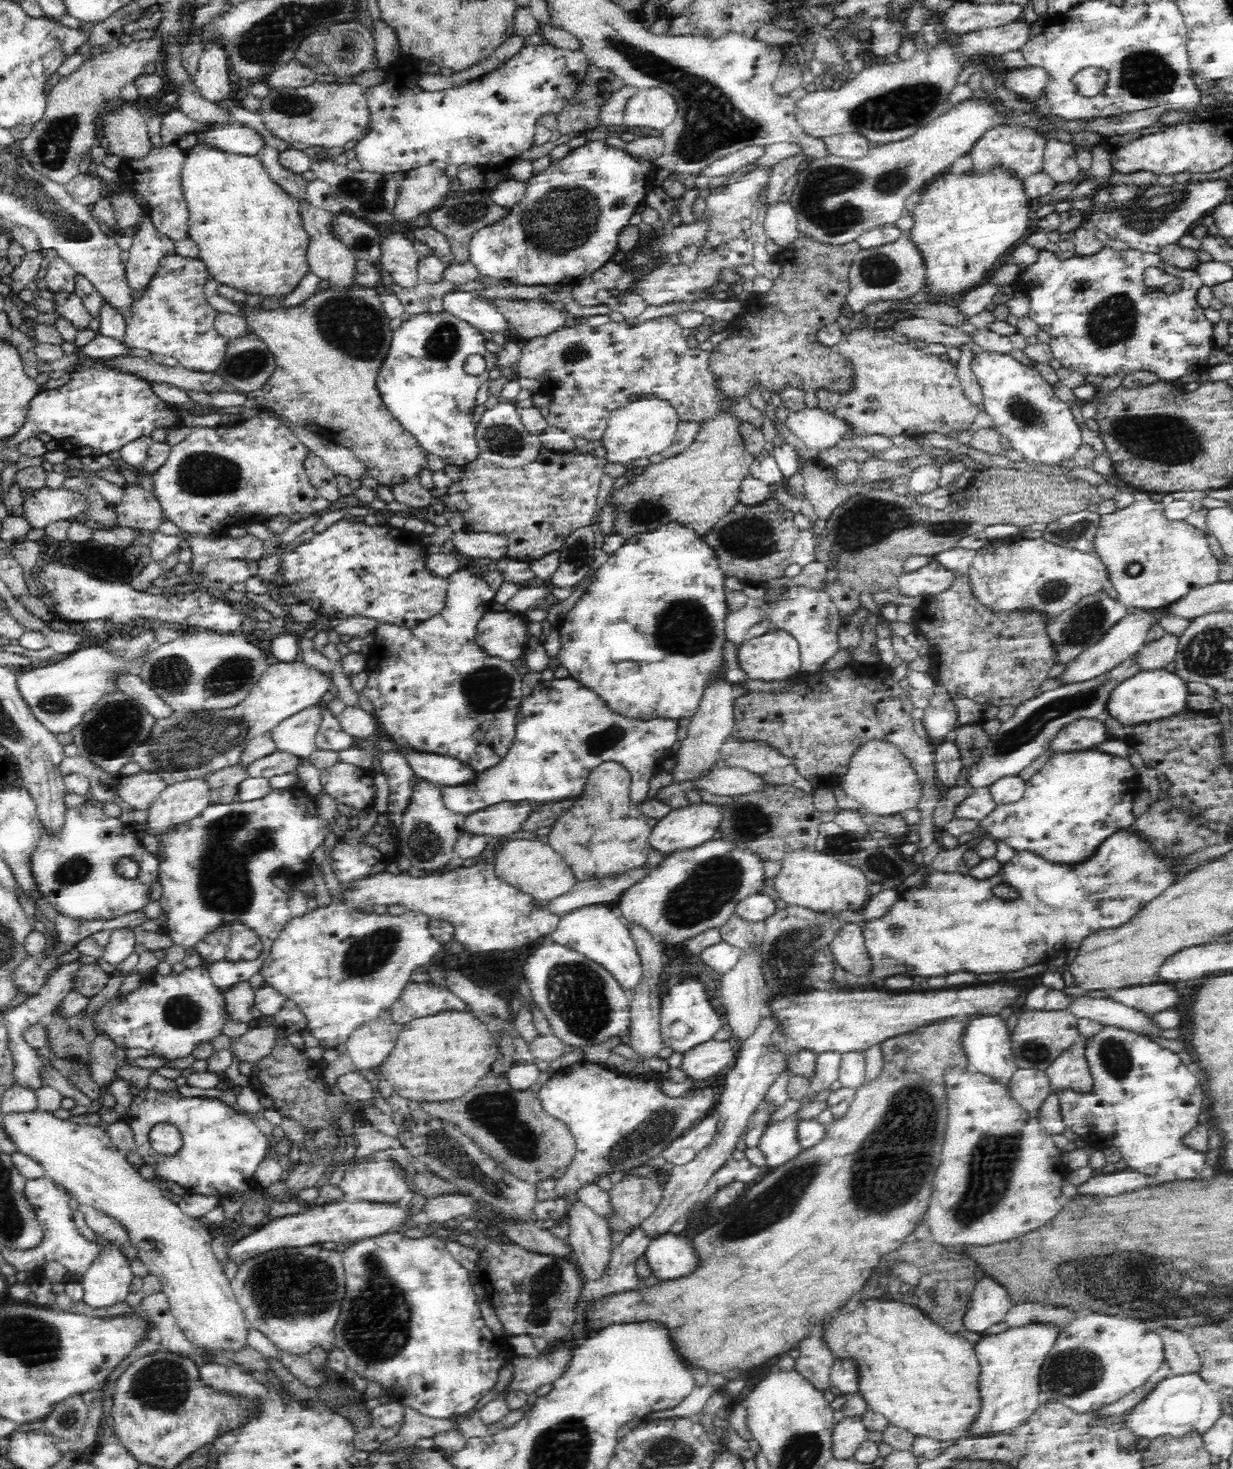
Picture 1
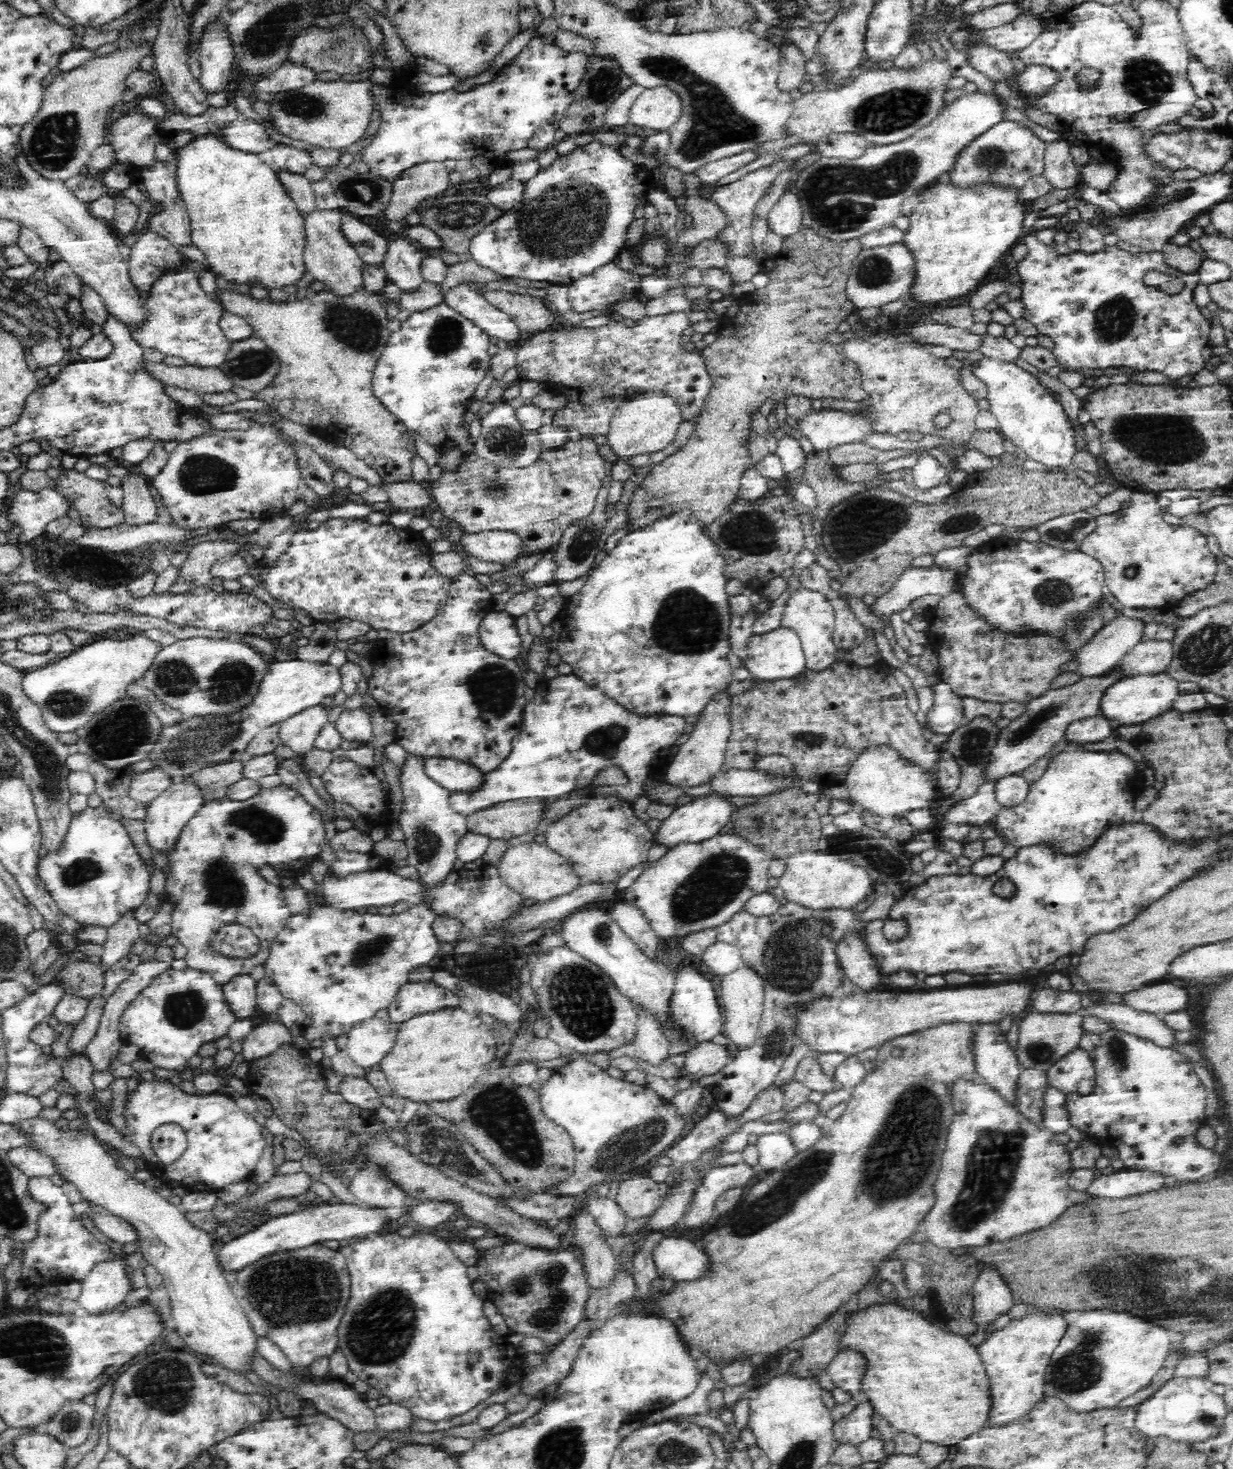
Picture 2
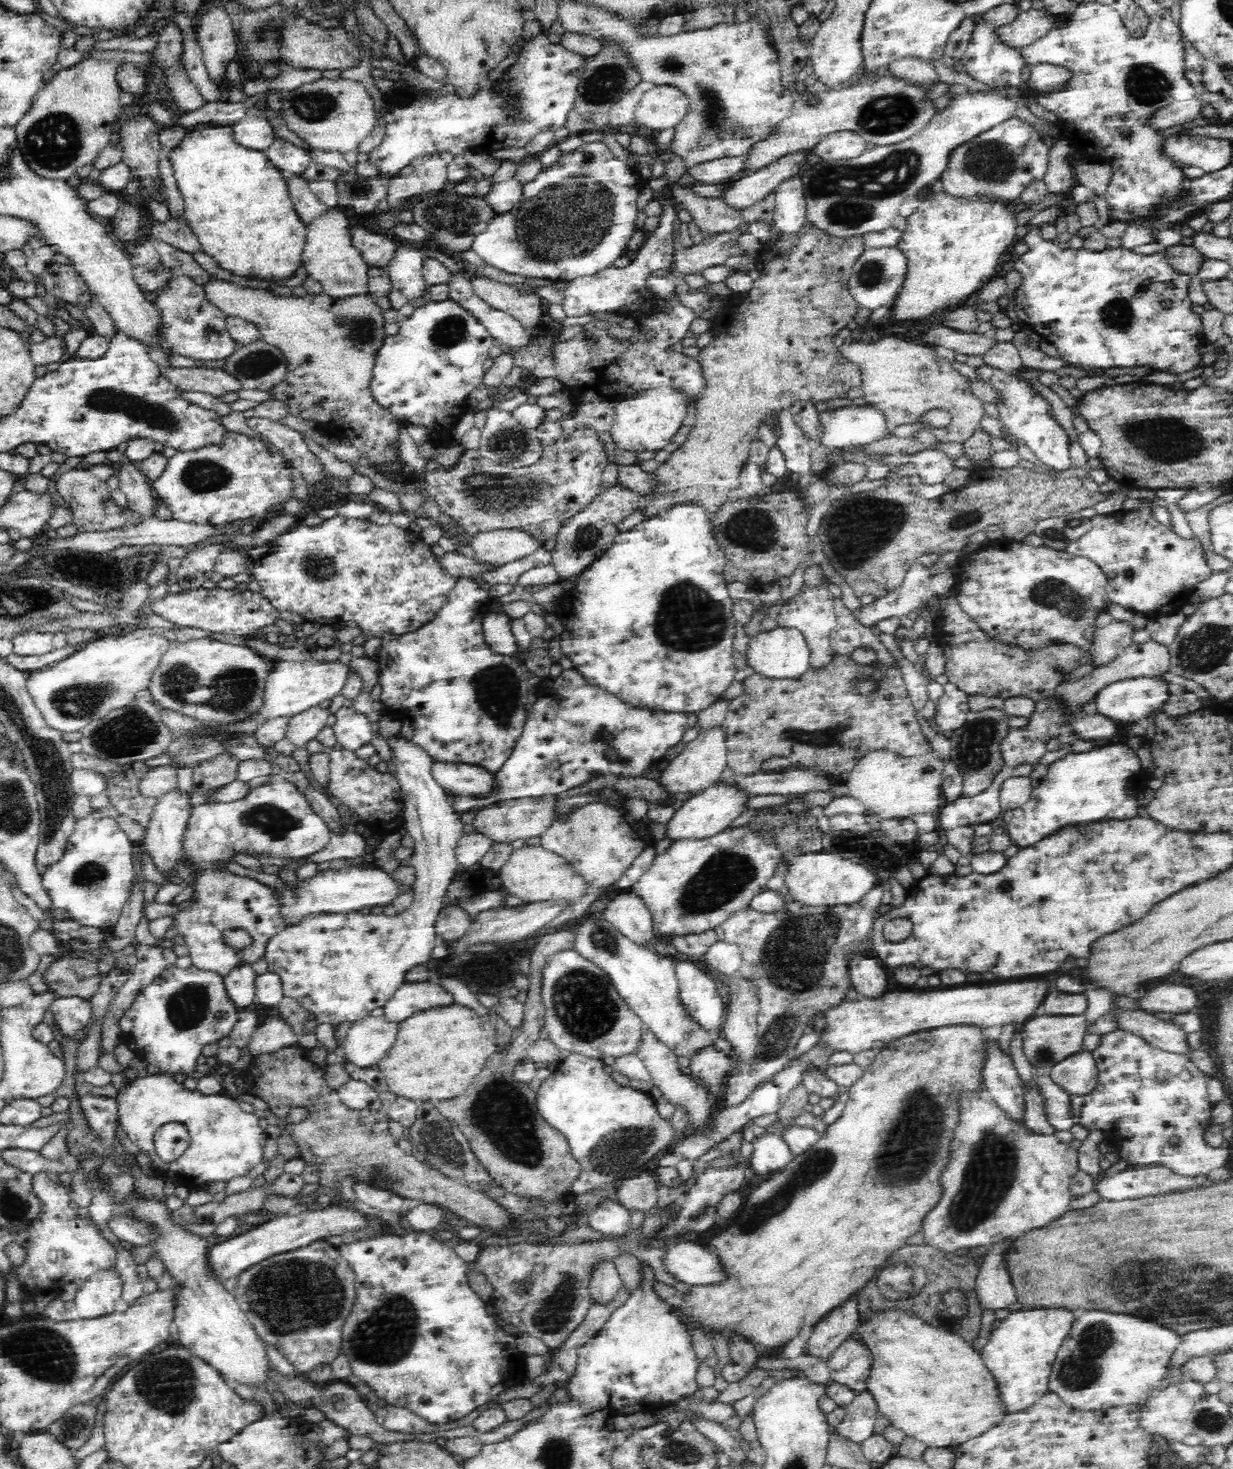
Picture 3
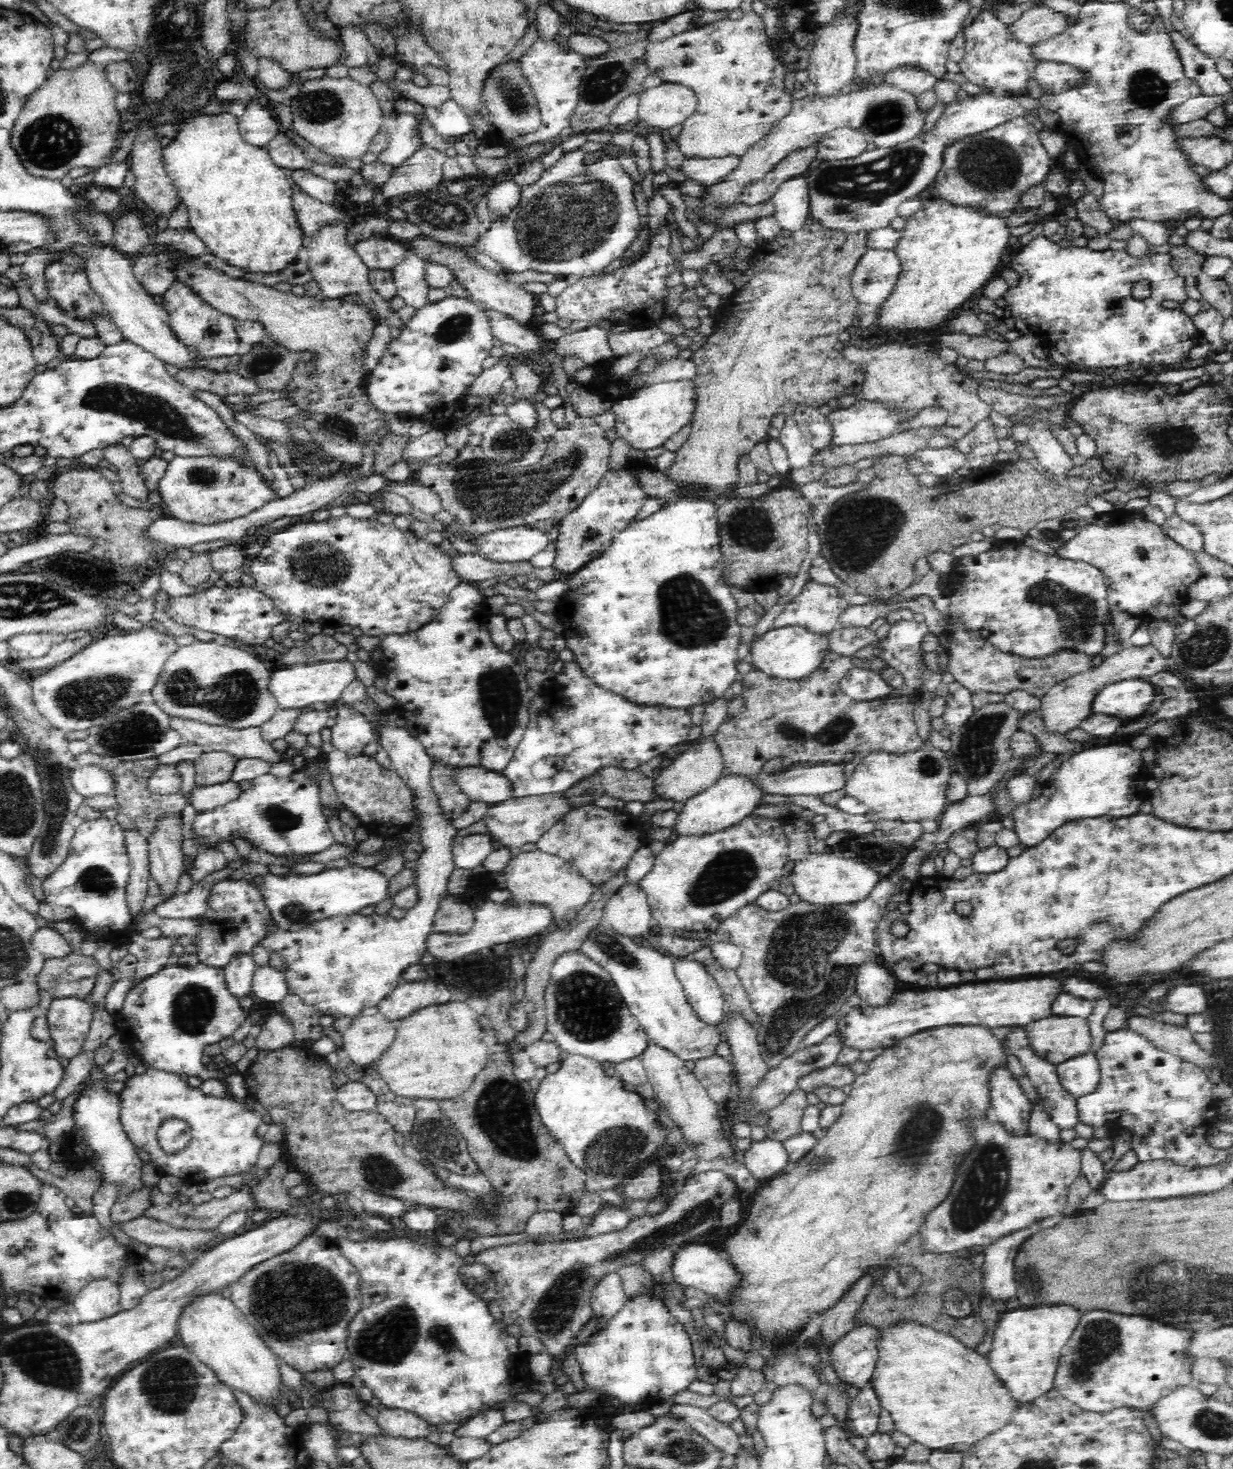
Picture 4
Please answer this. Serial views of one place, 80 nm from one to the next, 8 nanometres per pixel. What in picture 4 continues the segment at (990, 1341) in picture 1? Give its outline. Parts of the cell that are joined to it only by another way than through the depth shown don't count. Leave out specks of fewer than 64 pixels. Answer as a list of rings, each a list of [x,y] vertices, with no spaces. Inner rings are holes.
[[[1040,1306],[1016,1308],[1001,1315],[992,1338],[992,1348],[986,1354],[987,1363],[1001,1380],[1009,1398],[1018,1407],[1034,1402],[1053,1389],[1053,1378],[1062,1347],[1074,1332],[1082,1312],[1070,1306]]]

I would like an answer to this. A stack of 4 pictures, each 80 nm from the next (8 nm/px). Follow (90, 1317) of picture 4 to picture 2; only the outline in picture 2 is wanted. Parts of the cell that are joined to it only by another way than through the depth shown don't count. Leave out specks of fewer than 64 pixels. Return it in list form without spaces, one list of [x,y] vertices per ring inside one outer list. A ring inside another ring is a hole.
[[[117,1255],[98,1261],[94,1268],[81,1280],[79,1305],[89,1315],[112,1312],[125,1302],[132,1288],[130,1272]]]

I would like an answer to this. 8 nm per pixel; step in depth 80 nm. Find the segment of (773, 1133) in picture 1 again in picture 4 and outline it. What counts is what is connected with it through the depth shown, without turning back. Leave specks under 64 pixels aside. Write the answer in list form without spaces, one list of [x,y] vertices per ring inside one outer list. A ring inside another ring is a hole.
[[[768,1136],[763,1140],[752,1141],[743,1157],[746,1169],[758,1181],[778,1176],[790,1164],[782,1141]]]

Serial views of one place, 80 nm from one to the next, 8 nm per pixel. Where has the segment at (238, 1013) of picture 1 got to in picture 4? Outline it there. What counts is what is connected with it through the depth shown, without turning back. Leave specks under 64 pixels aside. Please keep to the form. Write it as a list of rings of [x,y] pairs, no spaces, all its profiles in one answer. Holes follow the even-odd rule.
[[[240,954],[225,969],[225,981],[231,995],[238,1000],[252,996],[252,982],[257,964],[252,956]]]

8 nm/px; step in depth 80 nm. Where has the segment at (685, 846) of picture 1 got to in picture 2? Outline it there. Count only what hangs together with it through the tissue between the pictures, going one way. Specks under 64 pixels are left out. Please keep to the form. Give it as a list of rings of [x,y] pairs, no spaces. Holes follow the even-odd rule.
[[[711,793],[674,808],[670,816],[667,816],[668,818],[660,824],[660,828],[654,836],[655,844],[660,844],[662,848],[670,850],[670,848],[676,847],[676,844],[700,844],[718,835],[720,830],[730,822],[730,815],[734,810],[734,806],[725,799],[726,797],[729,796]]]

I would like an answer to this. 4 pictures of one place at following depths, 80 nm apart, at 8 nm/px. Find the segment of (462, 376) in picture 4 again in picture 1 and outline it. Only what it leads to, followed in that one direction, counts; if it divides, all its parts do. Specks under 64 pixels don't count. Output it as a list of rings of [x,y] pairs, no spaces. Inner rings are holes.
[[[447,312],[411,315],[398,330],[394,331],[388,357],[380,367],[376,380],[384,406],[416,437],[420,446],[432,456],[442,458],[443,464],[454,464],[461,470],[477,460],[480,454],[474,424],[476,392],[483,382],[496,374],[496,356],[486,350],[485,344],[486,340],[480,330]],[[470,355],[484,357],[487,363],[484,372],[469,375],[464,371],[463,365]]]

